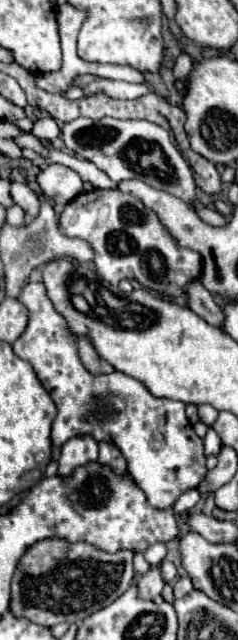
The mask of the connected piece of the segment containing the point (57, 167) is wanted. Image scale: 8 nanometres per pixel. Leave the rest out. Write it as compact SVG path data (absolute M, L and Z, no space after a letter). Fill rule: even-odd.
M51 164L49 168L41 170L37 176L37 184L41 192L57 204L67 204L83 192L81 176L61 164Z

